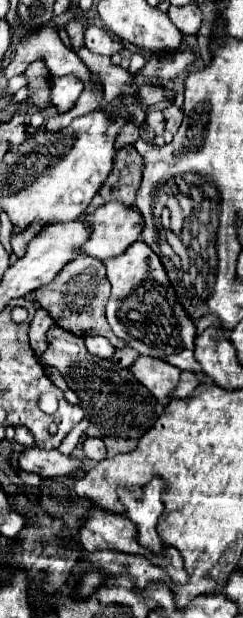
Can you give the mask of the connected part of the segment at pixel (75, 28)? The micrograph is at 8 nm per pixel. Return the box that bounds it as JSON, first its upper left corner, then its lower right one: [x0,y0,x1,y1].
[67,19,85,51]

